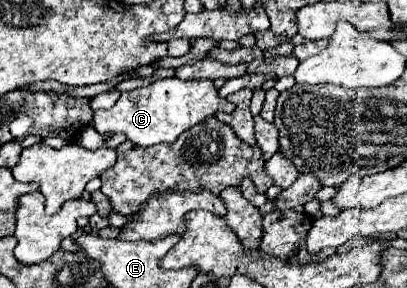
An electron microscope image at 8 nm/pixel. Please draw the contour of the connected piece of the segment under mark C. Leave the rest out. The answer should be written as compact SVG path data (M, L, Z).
M178 77L160 79L148 87L122 93L114 107L94 113L94 129L100 135L124 133L128 141L140 147L150 147L156 143L172 143L186 129L212 117L220 107L220 95L212 81L182 81Z

